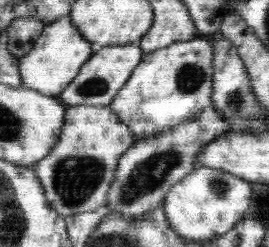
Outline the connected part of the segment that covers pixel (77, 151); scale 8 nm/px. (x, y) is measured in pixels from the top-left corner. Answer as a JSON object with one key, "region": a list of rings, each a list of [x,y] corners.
{"region":[[[68,106],[56,147],[30,168],[40,178],[46,201],[64,217],[101,210],[116,177],[118,161],[134,145],[132,130],[110,106]]]}

